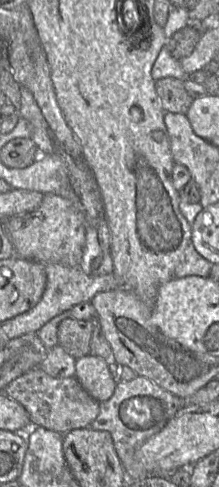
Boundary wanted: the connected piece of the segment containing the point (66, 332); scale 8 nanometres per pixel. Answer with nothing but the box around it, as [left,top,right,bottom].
[57,317,94,360]

